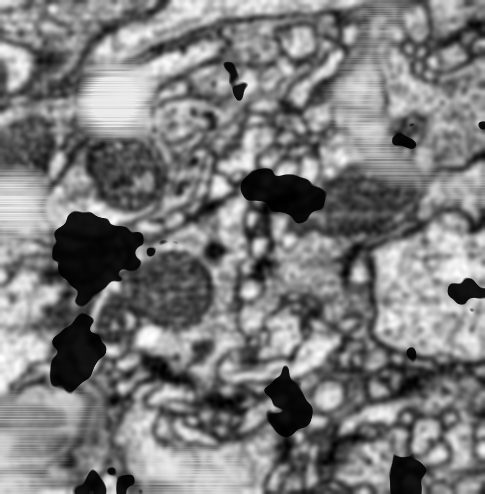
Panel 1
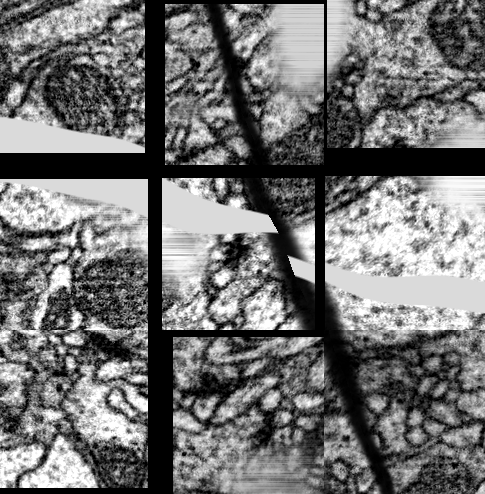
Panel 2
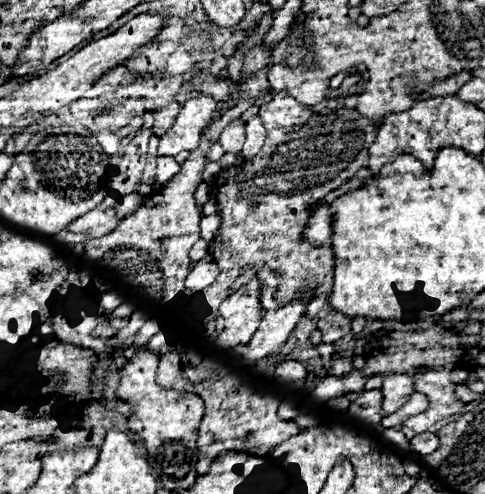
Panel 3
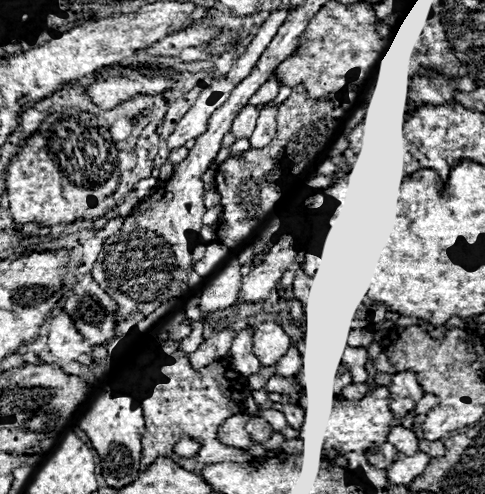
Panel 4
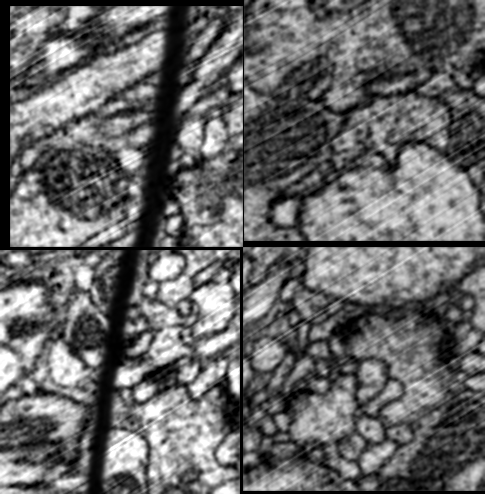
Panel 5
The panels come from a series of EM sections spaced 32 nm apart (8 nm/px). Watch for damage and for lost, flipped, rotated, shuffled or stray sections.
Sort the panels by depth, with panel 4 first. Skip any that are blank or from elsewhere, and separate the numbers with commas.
4, 5, 3, 1, 2

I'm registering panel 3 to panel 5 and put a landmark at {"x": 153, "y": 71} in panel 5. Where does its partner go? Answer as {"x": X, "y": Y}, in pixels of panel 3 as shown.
{"x": 137, "y": 55}

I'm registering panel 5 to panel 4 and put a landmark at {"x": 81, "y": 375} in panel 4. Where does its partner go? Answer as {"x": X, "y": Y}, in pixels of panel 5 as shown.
{"x": 88, "y": 400}

